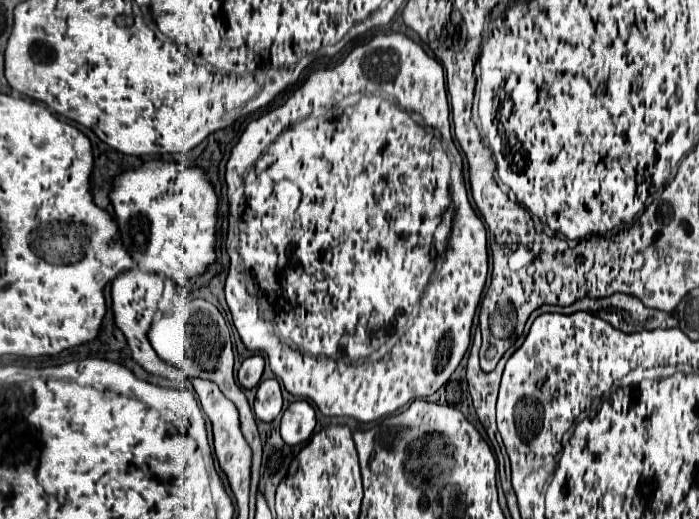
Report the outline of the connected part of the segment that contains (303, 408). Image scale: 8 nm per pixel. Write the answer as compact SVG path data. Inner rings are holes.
M297 400L289 404L281 418L281 436L285 444L295 446L305 442L315 428L315 410L309 402Z

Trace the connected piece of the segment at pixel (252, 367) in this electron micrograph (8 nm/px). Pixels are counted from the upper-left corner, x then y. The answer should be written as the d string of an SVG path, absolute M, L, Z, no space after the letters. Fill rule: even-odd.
M255 354L255 356L247 358L247 360L241 364L239 374L237 374L239 384L241 384L243 388L253 388L253 386L257 386L259 378L261 378L261 374L263 374L263 366L265 366L263 356Z

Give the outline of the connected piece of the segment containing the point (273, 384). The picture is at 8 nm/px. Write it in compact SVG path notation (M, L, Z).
M275 378L263 380L257 388L257 398L253 404L253 412L259 420L263 422L273 422L283 408L283 398L281 398L281 388Z

